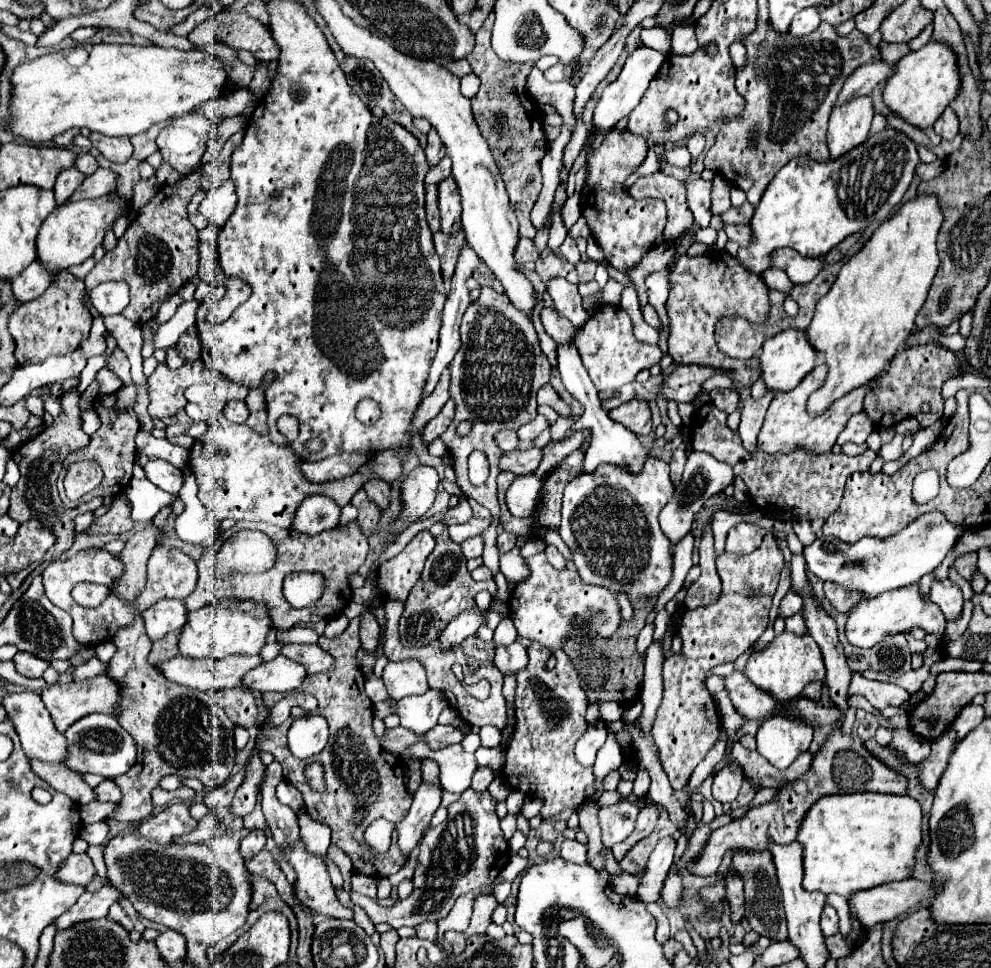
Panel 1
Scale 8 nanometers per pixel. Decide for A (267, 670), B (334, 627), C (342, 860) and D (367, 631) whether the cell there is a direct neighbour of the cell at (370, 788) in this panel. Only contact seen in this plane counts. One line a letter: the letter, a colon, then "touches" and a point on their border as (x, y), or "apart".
A: touches (301, 683)
B: touches (339, 635)
C: touches (345, 852)
D: touches (358, 631)

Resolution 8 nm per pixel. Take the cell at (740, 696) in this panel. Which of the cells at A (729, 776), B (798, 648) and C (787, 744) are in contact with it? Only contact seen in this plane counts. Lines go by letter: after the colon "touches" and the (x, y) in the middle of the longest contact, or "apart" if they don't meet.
A: apart
B: touches (759, 689)
C: touches (768, 717)

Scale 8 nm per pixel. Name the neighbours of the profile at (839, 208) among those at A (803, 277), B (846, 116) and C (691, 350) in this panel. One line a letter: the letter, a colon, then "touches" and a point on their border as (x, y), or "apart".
A: touches (792, 250)
B: touches (850, 150)
C: touches (746, 267)

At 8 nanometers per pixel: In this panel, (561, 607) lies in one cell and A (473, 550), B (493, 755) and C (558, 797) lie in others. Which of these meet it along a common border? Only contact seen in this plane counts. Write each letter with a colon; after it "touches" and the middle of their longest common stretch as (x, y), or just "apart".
A: apart
B: apart
C: touches (546, 646)

